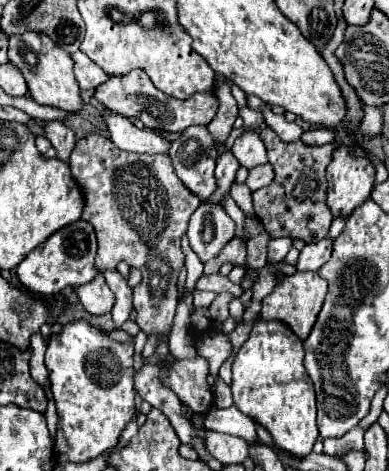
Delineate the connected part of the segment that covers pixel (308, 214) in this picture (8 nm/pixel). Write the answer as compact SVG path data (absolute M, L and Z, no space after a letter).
M267 128L259 132L269 154L269 164L275 170L273 182L253 192L253 206L255 214L263 222L267 234L271 238L279 236L291 236L299 238L305 244L319 242L329 234L333 216L325 202L327 192L327 180L325 180L325 168L331 162L331 154L335 150L335 144L323 144L323 146L305 146L301 140L297 142L281 142L279 136Z

